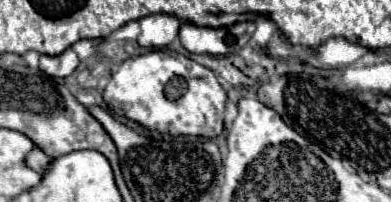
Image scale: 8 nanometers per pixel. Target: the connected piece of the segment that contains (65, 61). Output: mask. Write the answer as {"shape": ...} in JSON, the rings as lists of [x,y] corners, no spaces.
{"shape":[[[72,48],[64,50],[58,56],[40,56],[40,70],[52,78],[70,76],[78,66],[78,56]]]}

